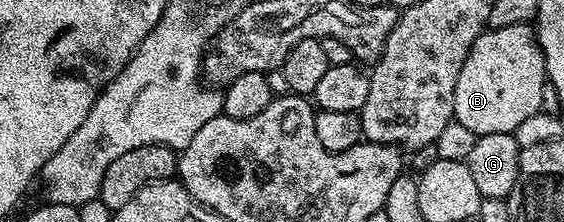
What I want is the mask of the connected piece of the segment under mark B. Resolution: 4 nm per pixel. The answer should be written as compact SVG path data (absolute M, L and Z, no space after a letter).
M528 23L507 25L482 31L471 45L459 81L455 81L453 118L477 136L512 133L519 124L542 110L547 95L545 58L537 43L537 32Z

